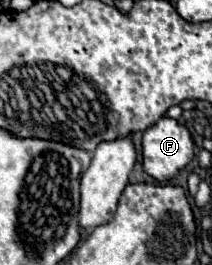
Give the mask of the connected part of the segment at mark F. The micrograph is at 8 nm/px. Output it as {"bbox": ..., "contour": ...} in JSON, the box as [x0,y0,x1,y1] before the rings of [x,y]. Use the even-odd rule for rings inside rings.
{"bbox":[142,117,194,181],"contour":[[[162,117],[142,135],[144,171],[156,181],[172,179],[194,157],[190,131],[172,117]]]}

